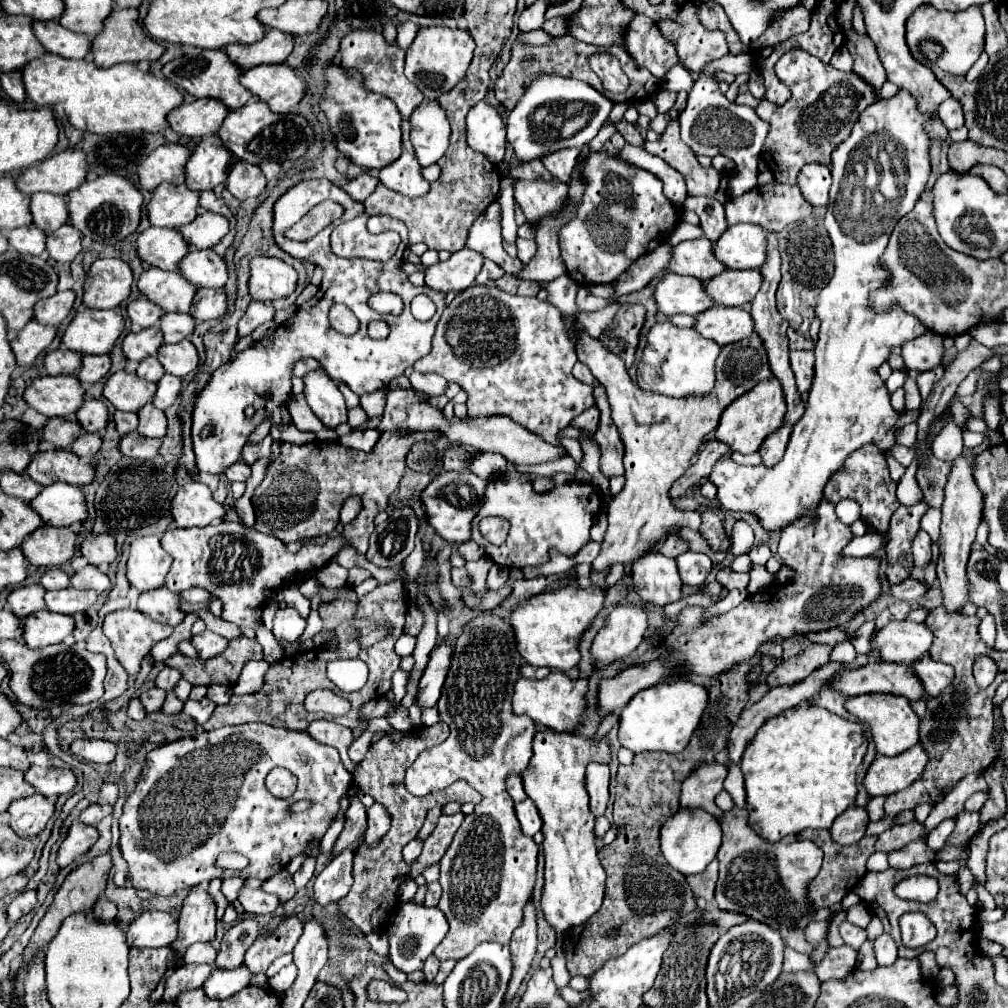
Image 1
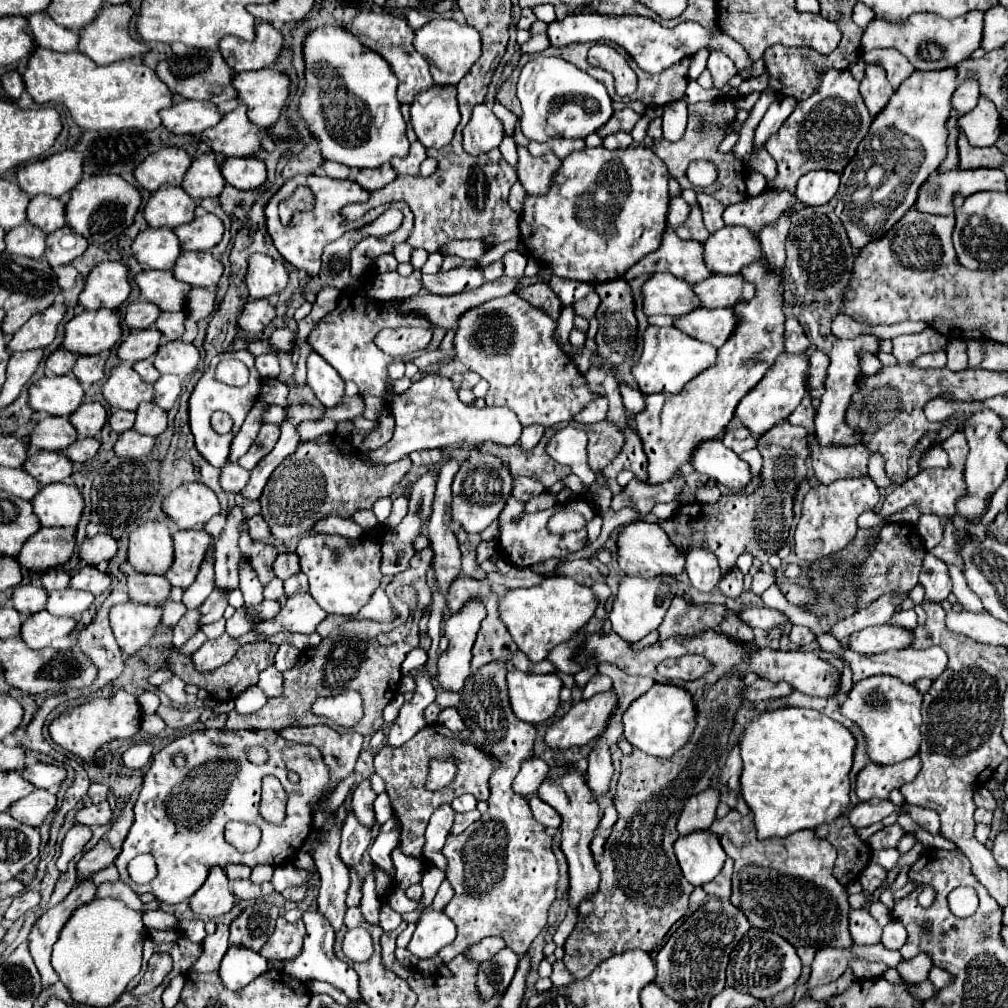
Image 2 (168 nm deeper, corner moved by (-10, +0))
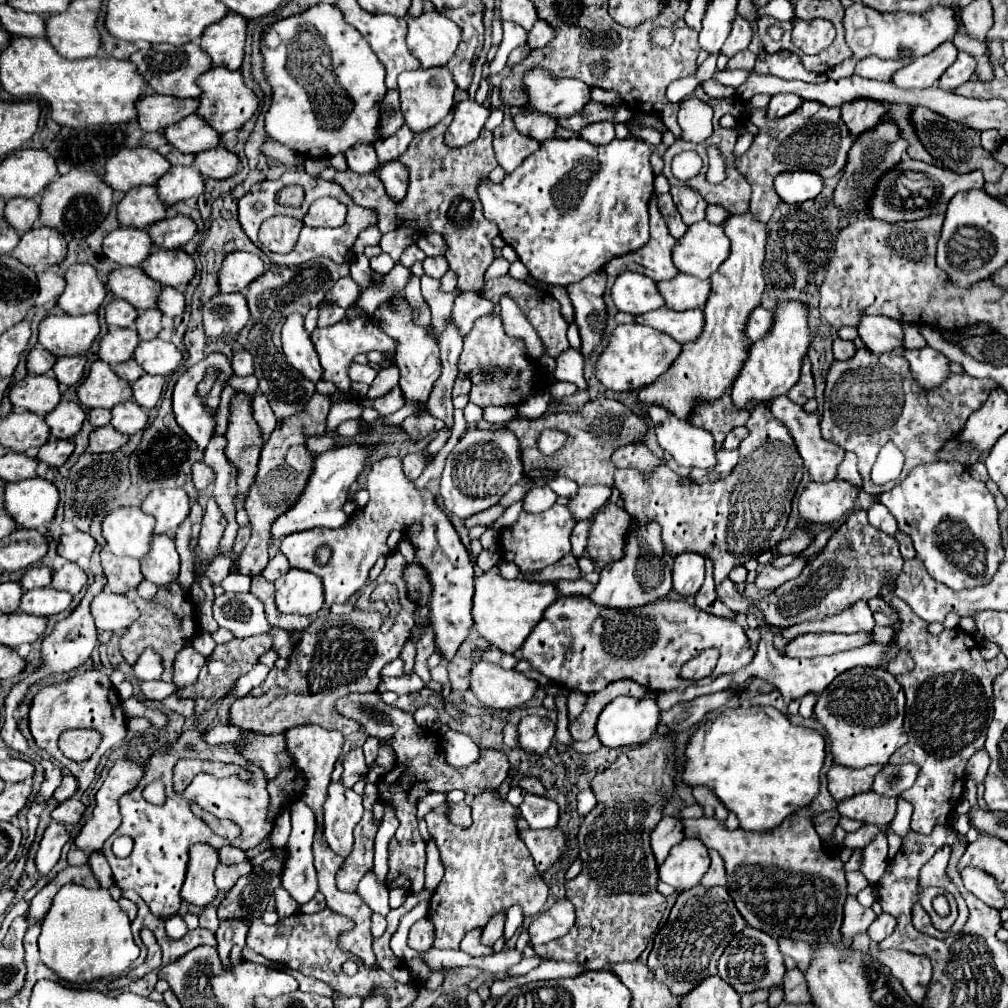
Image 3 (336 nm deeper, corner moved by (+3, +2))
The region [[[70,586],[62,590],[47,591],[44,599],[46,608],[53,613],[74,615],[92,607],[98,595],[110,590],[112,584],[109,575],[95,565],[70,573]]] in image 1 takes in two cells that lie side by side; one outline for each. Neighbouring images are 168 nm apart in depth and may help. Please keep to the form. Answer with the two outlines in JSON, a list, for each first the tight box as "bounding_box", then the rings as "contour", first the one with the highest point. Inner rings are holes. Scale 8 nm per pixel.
[{"bounding_box":[70,565,112,594],"contour":[[[87,565],[84,569],[70,573],[70,586],[75,589],[92,589],[102,594],[110,590],[112,584],[109,575],[100,571],[95,565]]]},{"bounding_box":[44,586,99,615],"contour":[[[69,586],[62,590],[47,591],[44,599],[46,608],[53,613],[74,615],[92,607],[98,599],[99,593],[92,589],[75,589]]]}]

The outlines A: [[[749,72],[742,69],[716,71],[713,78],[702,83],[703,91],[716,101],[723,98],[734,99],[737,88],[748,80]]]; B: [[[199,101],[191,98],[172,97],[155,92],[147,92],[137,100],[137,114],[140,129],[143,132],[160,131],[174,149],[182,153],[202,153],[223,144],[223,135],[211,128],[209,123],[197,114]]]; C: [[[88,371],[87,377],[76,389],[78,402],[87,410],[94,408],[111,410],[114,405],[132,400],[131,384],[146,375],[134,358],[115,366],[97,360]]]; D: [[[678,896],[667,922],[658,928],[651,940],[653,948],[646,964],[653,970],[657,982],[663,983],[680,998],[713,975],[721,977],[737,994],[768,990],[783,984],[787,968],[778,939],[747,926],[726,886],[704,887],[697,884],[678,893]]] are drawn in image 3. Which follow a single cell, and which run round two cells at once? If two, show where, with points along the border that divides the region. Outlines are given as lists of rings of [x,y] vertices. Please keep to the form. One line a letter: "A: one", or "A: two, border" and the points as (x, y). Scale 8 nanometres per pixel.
A: two, border (711, 78), (723, 84), (735, 89)
B: two, border (195, 113), (188, 114), (180, 120), (169, 124), (164, 129), (164, 132)
C: two, border (112, 366), (112, 370), (117, 375), (131, 383)
D: two, border (746, 926), (731, 939), (717, 959), (718, 974)

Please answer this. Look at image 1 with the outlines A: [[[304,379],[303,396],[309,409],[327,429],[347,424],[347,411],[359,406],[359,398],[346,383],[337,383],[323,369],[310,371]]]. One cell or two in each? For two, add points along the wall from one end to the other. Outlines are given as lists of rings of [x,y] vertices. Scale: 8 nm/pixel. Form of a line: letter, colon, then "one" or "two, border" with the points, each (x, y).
A: two, border (338, 383), (337, 387), (341, 392), (347, 409)

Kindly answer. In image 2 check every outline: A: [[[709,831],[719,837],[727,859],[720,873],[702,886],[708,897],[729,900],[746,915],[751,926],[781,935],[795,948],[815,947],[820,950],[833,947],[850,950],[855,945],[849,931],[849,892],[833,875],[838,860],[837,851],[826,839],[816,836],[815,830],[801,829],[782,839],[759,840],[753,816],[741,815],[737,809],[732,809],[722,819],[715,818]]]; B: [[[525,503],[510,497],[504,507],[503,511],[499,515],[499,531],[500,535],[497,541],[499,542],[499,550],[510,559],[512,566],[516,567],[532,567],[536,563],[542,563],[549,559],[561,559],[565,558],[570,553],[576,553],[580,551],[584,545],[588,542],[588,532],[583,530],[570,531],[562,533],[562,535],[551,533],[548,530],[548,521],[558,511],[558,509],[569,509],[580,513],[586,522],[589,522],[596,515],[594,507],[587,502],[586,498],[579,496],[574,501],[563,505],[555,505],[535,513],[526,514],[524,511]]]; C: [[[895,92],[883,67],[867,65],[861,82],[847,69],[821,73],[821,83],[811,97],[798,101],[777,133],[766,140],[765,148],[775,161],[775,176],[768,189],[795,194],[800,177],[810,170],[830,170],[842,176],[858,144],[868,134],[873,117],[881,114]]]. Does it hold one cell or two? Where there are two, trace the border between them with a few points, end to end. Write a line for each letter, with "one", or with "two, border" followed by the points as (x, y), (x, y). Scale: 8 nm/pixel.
A: two, border (727, 858), (730, 857), (733, 862), (729, 900)
B: one
C: two, border (859, 82), (858, 93), (872, 118)

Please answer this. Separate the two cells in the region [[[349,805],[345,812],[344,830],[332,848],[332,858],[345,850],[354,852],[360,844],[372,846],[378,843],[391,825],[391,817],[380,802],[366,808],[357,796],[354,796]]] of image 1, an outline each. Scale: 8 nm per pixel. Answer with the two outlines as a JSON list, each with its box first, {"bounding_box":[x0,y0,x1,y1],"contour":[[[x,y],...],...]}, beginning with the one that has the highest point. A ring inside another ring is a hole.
[{"bounding_box":[332,796,367,858],"contour":[[[354,796],[345,812],[344,830],[332,848],[332,858],[336,858],[342,851],[353,851],[363,844],[367,829],[367,808]]]},{"bounding_box":[363,802,391,846],"contour":[[[375,802],[370,808],[367,808],[367,829],[363,844],[372,846],[378,843],[380,838],[388,832],[390,825],[391,817],[388,811],[380,802]]]}]

